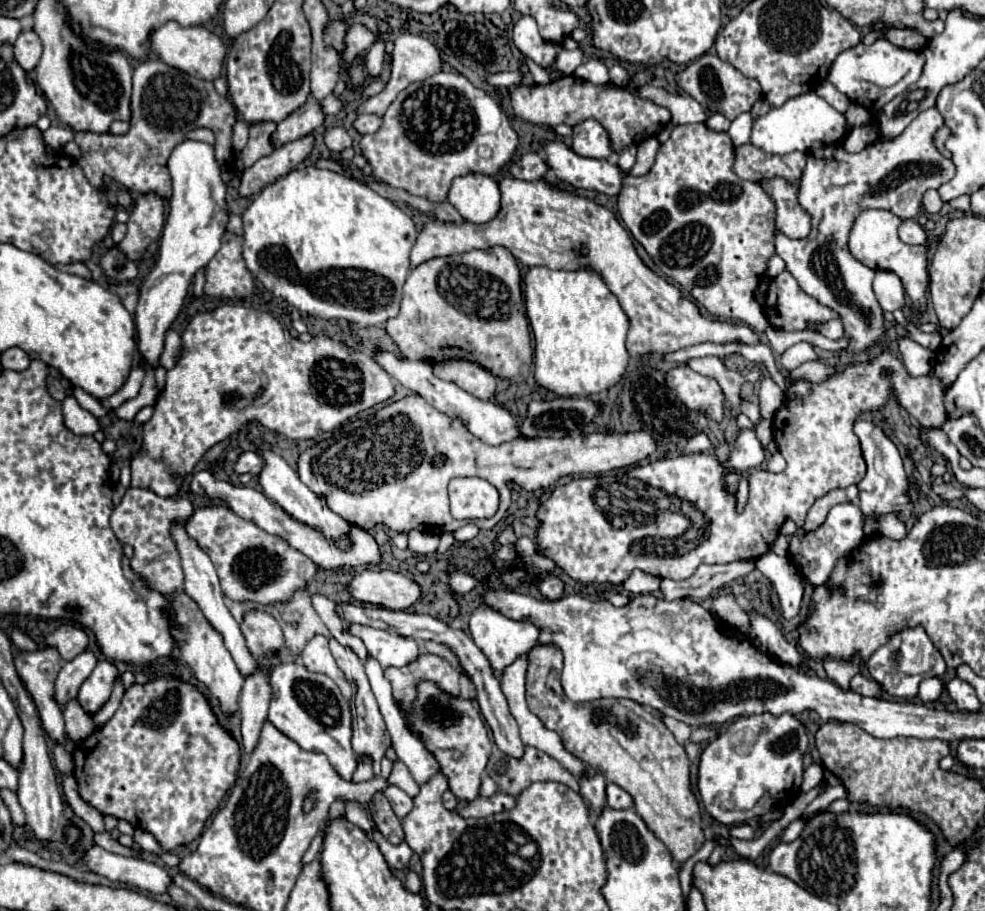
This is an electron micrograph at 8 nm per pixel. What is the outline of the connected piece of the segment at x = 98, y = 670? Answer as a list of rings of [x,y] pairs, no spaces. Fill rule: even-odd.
[[[104,660],[104,662],[98,662],[92,674],[84,680],[84,684],[80,686],[78,702],[88,716],[96,714],[108,702],[116,678],[118,678],[116,666]]]

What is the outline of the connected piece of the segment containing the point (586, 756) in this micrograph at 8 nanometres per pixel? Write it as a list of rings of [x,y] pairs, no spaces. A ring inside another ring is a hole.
[[[534,646],[528,652],[528,658],[530,658],[530,666],[526,676],[526,702],[532,714],[536,714],[548,730],[554,730],[562,738],[564,748],[576,758],[580,758],[588,766],[588,770],[594,770],[594,774],[602,774],[606,782],[618,784],[634,798],[636,812],[642,816],[646,826],[666,844],[666,848],[678,862],[690,858],[702,846],[704,832],[700,826],[702,820],[700,820],[698,800],[690,792],[690,760],[686,756],[684,746],[676,742],[674,734],[666,728],[666,724],[656,714],[652,714],[648,708],[640,706],[634,700],[602,698],[584,704],[570,702],[560,686],[564,656],[562,650],[558,650],[556,646]]]

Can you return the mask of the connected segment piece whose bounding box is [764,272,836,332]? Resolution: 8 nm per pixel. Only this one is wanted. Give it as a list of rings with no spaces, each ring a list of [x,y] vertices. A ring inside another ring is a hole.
[[[782,272],[770,282],[764,310],[770,324],[786,332],[802,332],[812,324],[822,324],[836,318],[834,310],[818,304],[812,296],[802,292],[790,272]]]

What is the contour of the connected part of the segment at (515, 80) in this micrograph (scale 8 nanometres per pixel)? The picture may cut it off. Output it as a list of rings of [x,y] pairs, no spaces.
[[[502,72],[502,74],[488,74],[484,80],[492,86],[508,88],[512,85],[518,86],[518,84],[522,82],[522,76],[520,76],[518,72],[516,72],[516,74],[512,74],[512,72]]]

